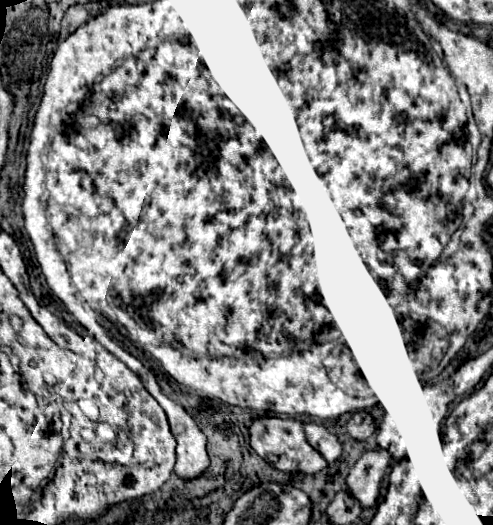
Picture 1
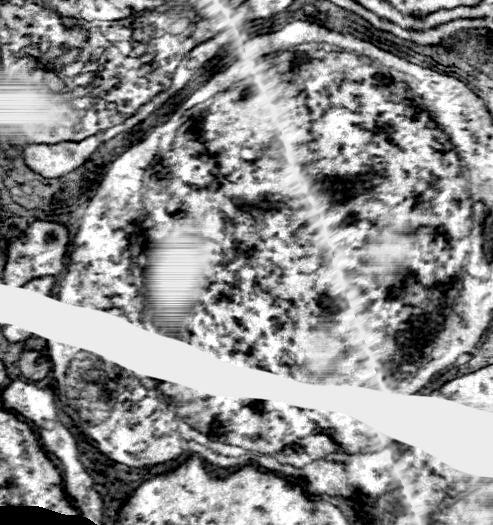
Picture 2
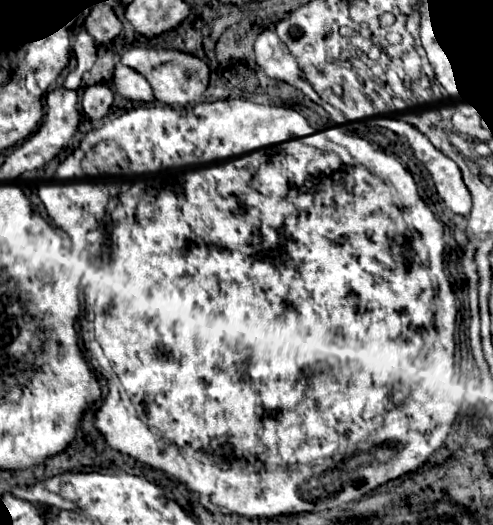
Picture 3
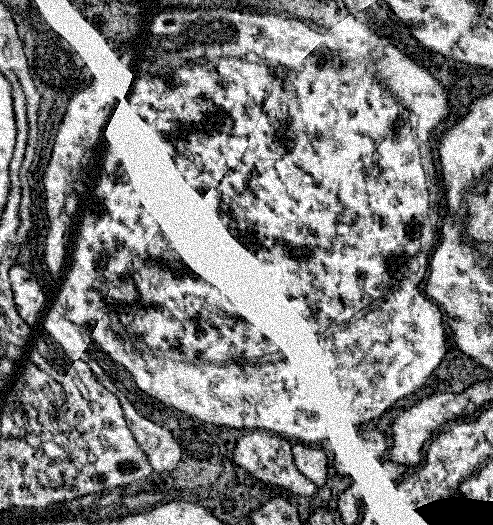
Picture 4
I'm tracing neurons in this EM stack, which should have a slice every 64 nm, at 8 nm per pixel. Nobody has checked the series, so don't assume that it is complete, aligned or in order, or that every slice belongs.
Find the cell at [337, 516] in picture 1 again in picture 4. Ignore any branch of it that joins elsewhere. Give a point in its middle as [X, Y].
[326, 524]

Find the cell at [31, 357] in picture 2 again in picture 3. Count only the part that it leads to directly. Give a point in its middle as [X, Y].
[95, 102]

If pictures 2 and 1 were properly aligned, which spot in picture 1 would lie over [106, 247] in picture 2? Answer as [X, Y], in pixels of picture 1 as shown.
[267, 379]

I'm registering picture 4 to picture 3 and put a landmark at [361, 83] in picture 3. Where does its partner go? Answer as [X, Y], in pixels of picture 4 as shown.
[70, 407]

